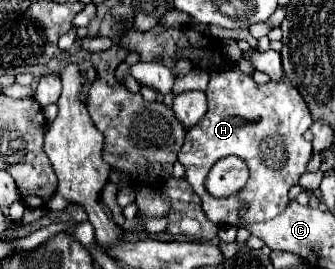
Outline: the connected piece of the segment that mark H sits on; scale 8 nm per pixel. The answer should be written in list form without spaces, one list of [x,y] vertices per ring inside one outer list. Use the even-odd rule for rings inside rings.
[[[121,18],[113,24],[113,32],[119,36],[121,46],[129,52],[137,52],[141,62],[159,62],[171,68],[173,76],[177,78],[175,62],[179,58],[189,60],[193,66],[203,68],[209,72],[209,86],[207,86],[207,102],[209,110],[193,128],[185,134],[185,144],[179,150],[179,162],[187,168],[185,180],[193,186],[193,190],[201,198],[203,212],[215,224],[235,224],[239,220],[253,224],[265,222],[275,218],[279,212],[285,210],[289,198],[287,192],[295,186],[301,174],[307,168],[307,162],[313,156],[311,142],[303,138],[303,134],[313,124],[309,108],[295,86],[289,82],[267,82],[263,86],[255,84],[253,76],[243,74],[235,62],[231,62],[223,46],[217,38],[205,36],[197,32],[193,26],[185,24],[179,28],[165,28],[157,24],[147,32],[139,32],[129,24],[127,18]],[[229,154],[237,154],[247,160],[251,178],[247,186],[229,196],[229,198],[213,198],[205,188],[205,178],[211,166]],[[241,206],[247,206],[245,216],[239,216]]]

